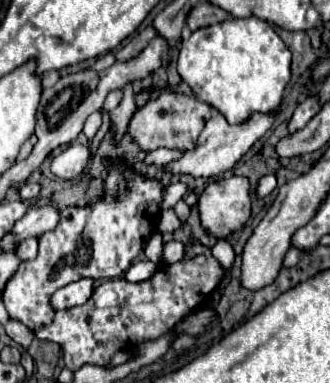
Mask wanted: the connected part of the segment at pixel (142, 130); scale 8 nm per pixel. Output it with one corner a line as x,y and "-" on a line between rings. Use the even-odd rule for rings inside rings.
163,92
159,98
147,102
133,114
129,122
129,134
143,152
153,152
157,148
187,152
195,148
197,138
203,132
209,118
211,118
211,106
199,102
195,96
187,96
181,92

